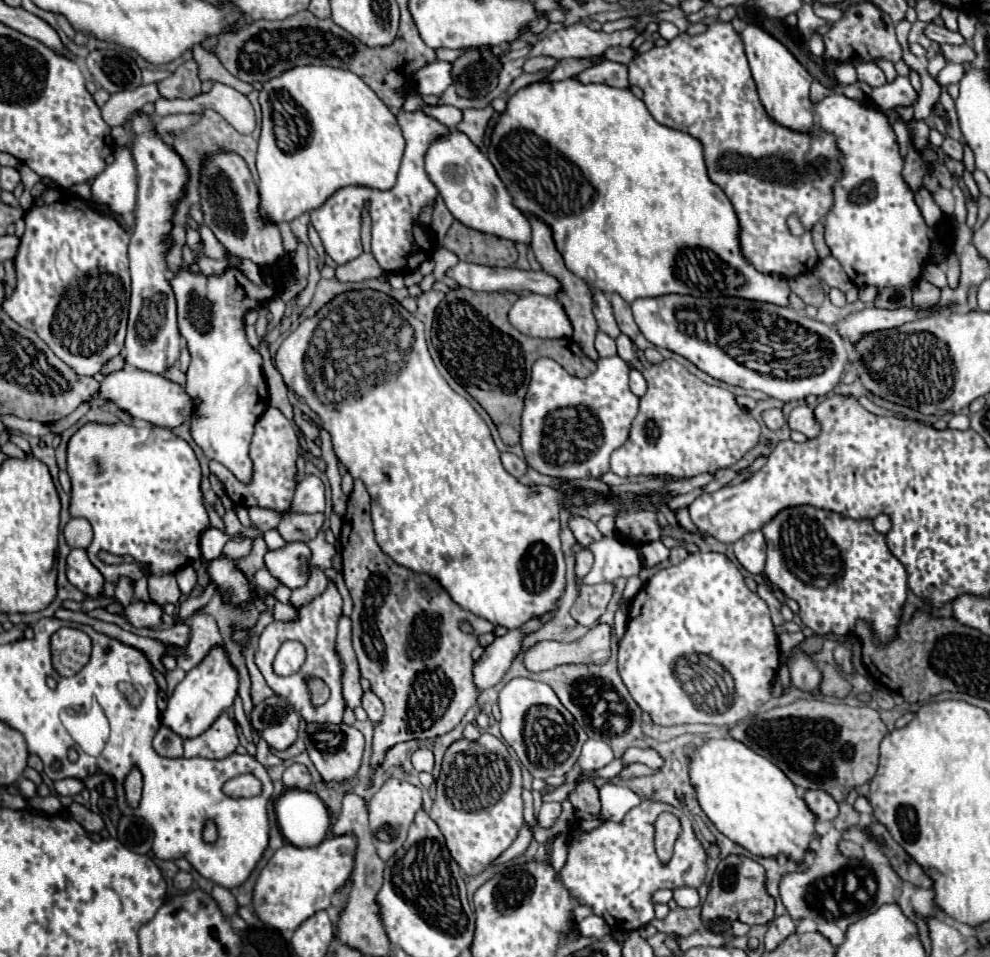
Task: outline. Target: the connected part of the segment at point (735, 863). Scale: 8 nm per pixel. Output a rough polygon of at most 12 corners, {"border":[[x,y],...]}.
{"border":[[727,857],[709,885],[701,919],[769,925],[775,899],[765,869]]}

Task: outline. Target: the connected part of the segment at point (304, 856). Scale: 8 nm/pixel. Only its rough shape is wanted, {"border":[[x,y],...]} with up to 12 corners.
{"border":[[355,837],[285,843],[251,907],[285,933],[331,905],[351,877]]}

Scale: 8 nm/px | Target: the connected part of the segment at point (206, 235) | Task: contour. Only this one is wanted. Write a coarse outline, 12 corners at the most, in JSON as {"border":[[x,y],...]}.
{"border":[[199,227],[205,255],[225,259],[227,249],[209,227]]}

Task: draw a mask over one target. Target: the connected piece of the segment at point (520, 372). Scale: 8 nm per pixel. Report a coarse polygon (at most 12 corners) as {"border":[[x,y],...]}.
{"border":[[449,289],[431,341],[443,367],[521,441],[531,367],[595,363],[573,339],[507,319],[519,295]]}

